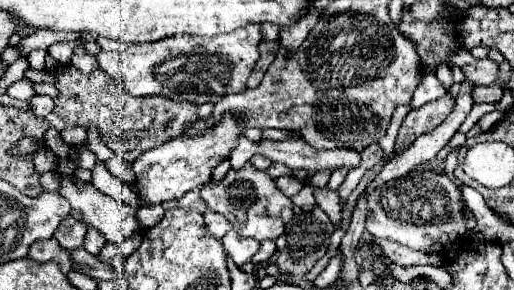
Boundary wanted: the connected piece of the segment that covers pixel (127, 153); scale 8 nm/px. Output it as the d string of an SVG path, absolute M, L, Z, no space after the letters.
M58 65L50 71L56 77L54 87L58 89L56 107L48 117L42 117L56 131L64 131L66 127L96 127L102 139L108 139L108 147L126 161L136 161L138 155L144 151L166 143L168 139L180 137L180 127L188 127L192 119L198 119L198 107L188 101L174 101L164 99L162 95L148 95L148 97L132 97L116 79L104 75L104 71L96 69L90 75L84 75L74 65Z

